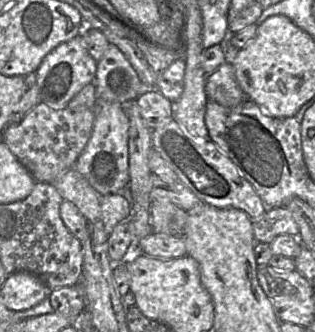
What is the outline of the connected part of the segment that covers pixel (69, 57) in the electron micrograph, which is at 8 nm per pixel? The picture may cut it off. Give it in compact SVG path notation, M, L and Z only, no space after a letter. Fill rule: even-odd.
M77 35L51 50L36 70L36 81L40 93L40 102L53 109L66 108L70 100L86 85L94 83L97 61L88 53L82 36Z

